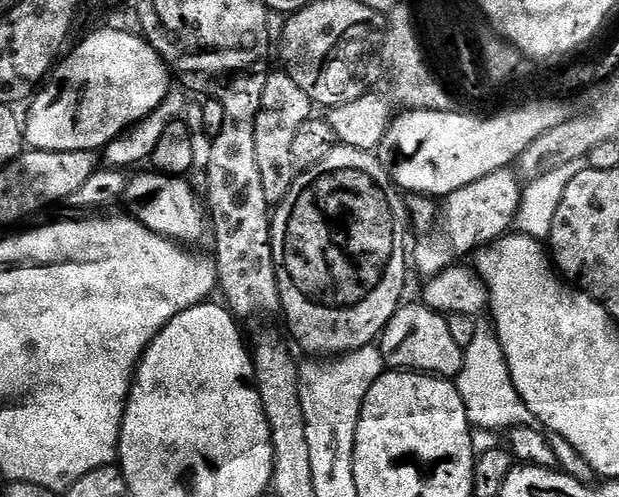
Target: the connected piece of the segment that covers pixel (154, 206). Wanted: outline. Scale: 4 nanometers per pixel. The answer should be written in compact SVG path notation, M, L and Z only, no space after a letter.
M149 171L131 176L126 183L124 205L127 205L129 216L139 221L148 231L156 231L156 235L167 237L169 241L177 241L187 247L194 247L197 241L207 240L208 217L204 212L203 202L194 194L192 186L186 182L185 176L172 177L168 173Z

